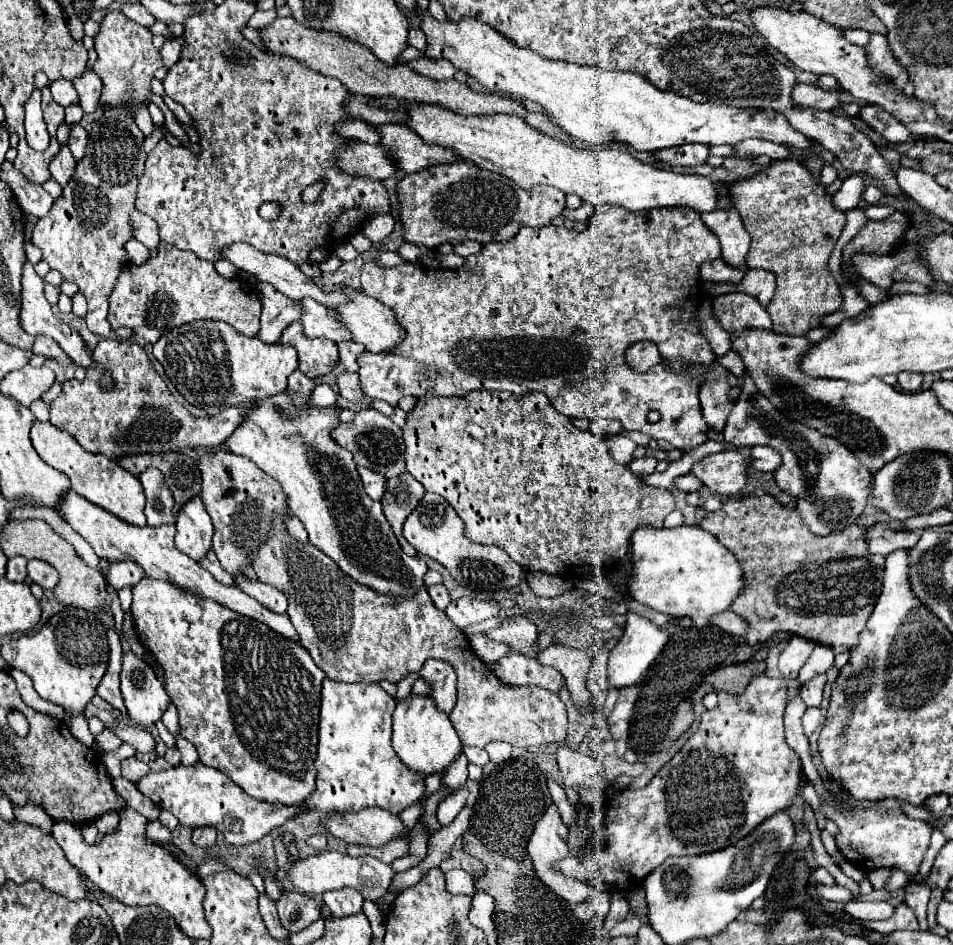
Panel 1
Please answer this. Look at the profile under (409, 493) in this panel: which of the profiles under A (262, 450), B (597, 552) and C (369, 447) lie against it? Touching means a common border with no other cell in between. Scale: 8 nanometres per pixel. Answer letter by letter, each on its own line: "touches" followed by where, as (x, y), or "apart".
A: touches (394, 532)
B: touches (417, 480)
C: touches (396, 476)

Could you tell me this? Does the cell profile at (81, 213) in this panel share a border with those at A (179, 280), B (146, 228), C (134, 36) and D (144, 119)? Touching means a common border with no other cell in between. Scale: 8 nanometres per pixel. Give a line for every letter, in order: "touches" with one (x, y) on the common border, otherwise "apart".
A: touches (109, 295)
B: touches (131, 223)
C: touches (118, 107)
D: touches (136, 123)

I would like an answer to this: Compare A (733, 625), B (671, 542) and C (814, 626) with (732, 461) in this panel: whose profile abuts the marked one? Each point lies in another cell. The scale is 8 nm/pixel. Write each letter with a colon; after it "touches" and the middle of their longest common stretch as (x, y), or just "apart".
A: apart
B: apart
C: touches (732, 496)

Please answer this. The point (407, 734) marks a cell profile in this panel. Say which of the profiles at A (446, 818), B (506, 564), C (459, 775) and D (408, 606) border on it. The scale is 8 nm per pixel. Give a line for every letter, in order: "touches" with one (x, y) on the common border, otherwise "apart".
A: apart
B: apart
C: touches (454, 762)
D: touches (455, 730)

